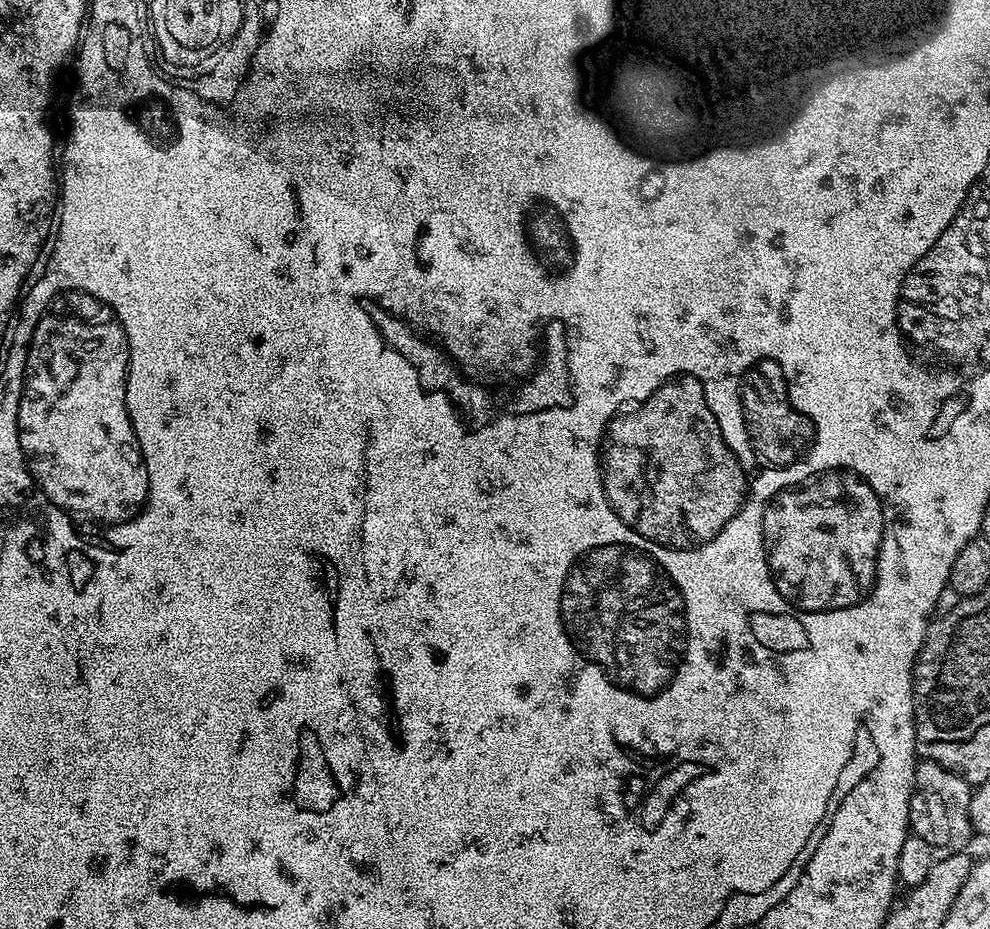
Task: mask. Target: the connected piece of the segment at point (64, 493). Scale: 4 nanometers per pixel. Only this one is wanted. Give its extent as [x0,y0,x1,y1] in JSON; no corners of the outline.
[18,290,148,522]

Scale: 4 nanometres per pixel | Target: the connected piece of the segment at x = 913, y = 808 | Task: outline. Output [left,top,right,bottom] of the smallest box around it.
[908,760,974,853]

